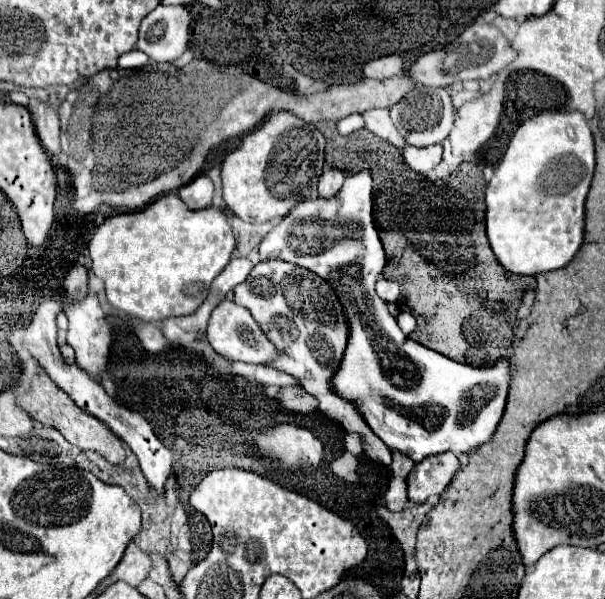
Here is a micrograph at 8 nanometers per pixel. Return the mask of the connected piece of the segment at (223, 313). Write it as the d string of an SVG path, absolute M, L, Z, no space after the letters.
M223 299L211 313L211 319L207 323L207 341L211 343L211 347L219 355L233 359L233 361L265 365L265 363L277 359L277 347L273 347L273 343L257 327L251 313L245 307L239 307L233 301L227 301L227 299Z

